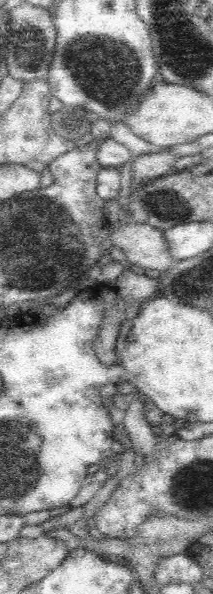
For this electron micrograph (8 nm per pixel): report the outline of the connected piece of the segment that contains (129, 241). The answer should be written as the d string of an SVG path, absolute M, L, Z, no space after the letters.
M121 222L113 227L111 241L114 249L122 250L131 265L156 271L166 271L172 265L163 232L151 225Z

